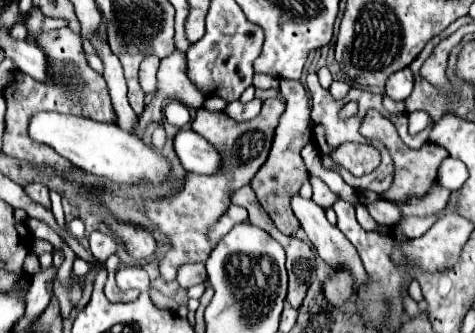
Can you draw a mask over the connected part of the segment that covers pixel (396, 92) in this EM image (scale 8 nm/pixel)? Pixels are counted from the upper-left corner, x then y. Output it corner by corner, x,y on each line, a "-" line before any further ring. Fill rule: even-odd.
406,67
390,75
390,79
386,81
386,95
392,101
404,101
412,93
412,87
414,87
414,77
412,71

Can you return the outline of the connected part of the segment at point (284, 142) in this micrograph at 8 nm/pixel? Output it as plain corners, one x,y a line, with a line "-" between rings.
284,79
284,81
280,81
280,91
286,99
286,111
280,117
280,123
276,127
272,151
270,151
266,163
254,175
250,185
256,191
256,197
258,197
260,205
264,207
264,211
274,221
276,229
282,231
284,235
292,235
300,227
300,223
298,223
296,215
290,209
290,199
292,199
292,195
296,195
300,191
300,185
304,183
304,179
308,175
308,171
304,167
304,161
300,157
300,149
306,143
310,143
310,139
312,139
312,119
310,119
308,95
306,95
306,89
300,81

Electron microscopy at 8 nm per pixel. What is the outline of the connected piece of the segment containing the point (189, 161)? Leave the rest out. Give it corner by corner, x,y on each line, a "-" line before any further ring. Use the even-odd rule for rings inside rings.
178,129
174,147
188,173
216,175
220,171
220,153
192,129

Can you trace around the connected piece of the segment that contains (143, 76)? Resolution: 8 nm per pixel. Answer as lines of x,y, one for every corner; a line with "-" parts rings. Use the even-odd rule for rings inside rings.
146,55
140,65
140,85
142,89
152,95
156,91
156,71
158,71
160,59
156,55

